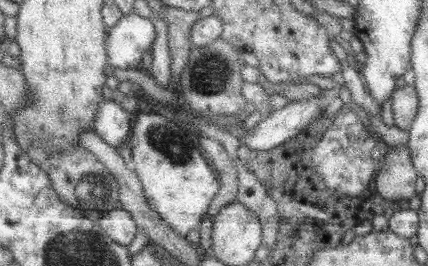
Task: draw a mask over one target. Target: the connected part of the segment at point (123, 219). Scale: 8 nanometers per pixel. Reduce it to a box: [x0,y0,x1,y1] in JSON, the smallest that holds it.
[99,208,140,247]

